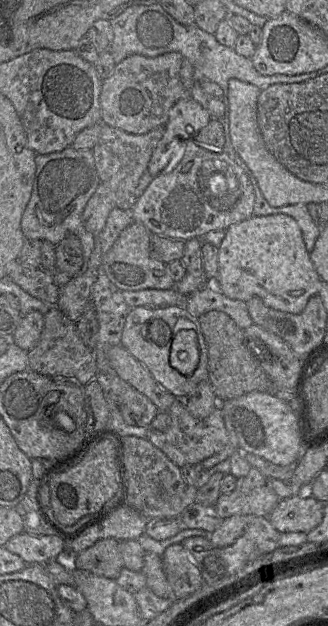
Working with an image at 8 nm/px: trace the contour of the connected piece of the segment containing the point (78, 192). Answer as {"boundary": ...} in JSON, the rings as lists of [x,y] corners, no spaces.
{"boundary":[[[69,146],[60,152],[36,154],[35,163],[32,193],[21,220],[23,235],[25,239],[46,240],[57,246],[67,234],[75,234],[83,248],[84,263],[81,271],[84,271],[94,249],[95,236],[85,229],[82,213],[101,184],[93,152],[90,149],[75,149]]]}

